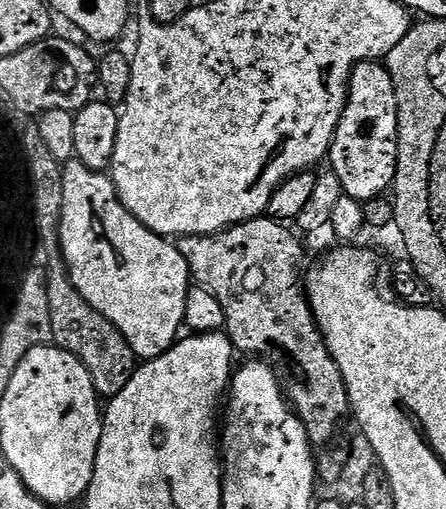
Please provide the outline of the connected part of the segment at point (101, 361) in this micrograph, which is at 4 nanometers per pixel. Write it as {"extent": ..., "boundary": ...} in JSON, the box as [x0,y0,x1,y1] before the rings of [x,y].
{"extent":[19,123,139,399],"boundary":[[[29,123],[20,127],[19,133],[25,138],[29,148],[30,160],[33,161],[34,181],[37,182],[37,215],[40,217],[41,233],[44,233],[44,254],[47,255],[45,267],[45,286],[47,287],[47,307],[51,311],[52,344],[57,348],[75,355],[83,367],[87,367],[87,375],[91,375],[98,398],[111,399],[131,383],[133,371],[139,359],[131,351],[127,339],[111,324],[73,285],[69,278],[69,269],[65,258],[61,256],[61,212],[63,211],[63,165],[51,155],[50,149],[39,136],[39,127]]]}

